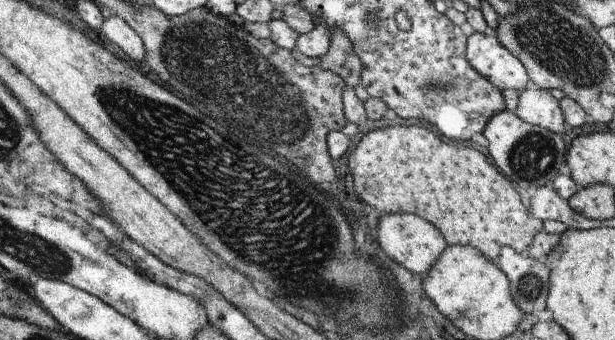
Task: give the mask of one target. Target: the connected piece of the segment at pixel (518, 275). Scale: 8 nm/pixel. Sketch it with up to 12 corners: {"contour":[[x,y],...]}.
{"contour":[[506,246],[495,263],[524,313],[547,308],[550,270]]}

